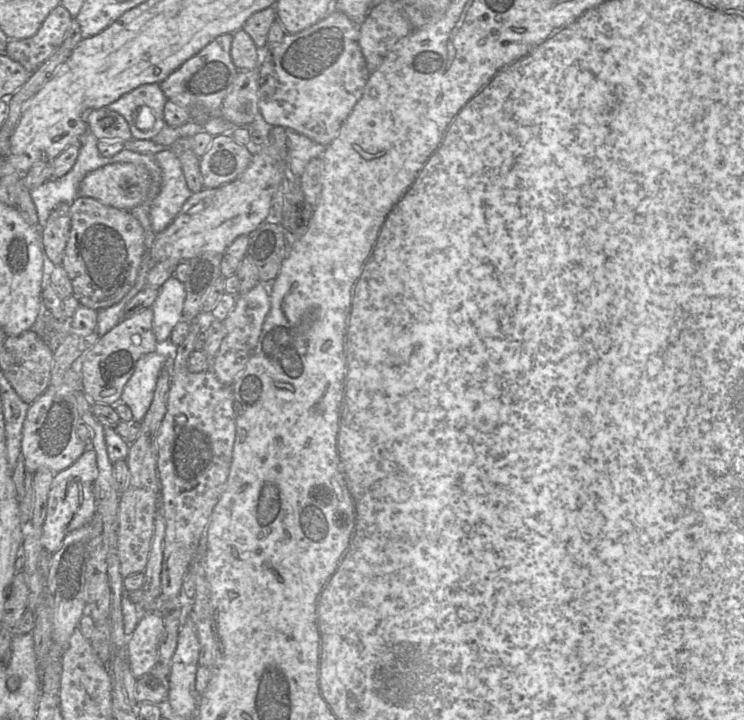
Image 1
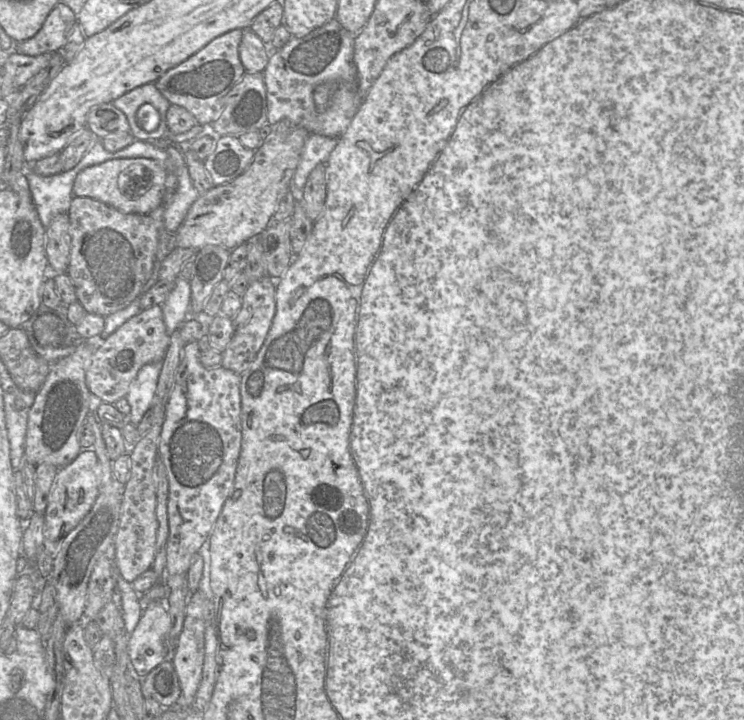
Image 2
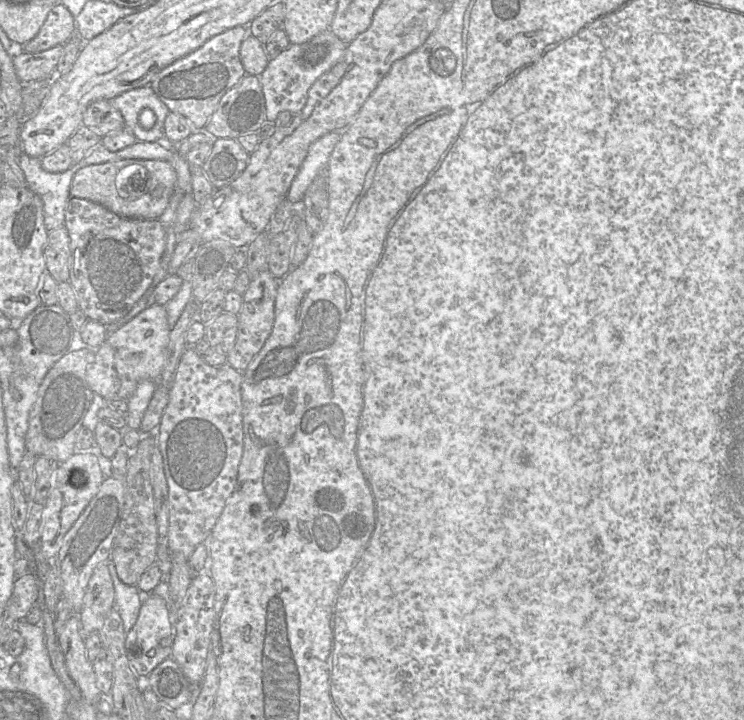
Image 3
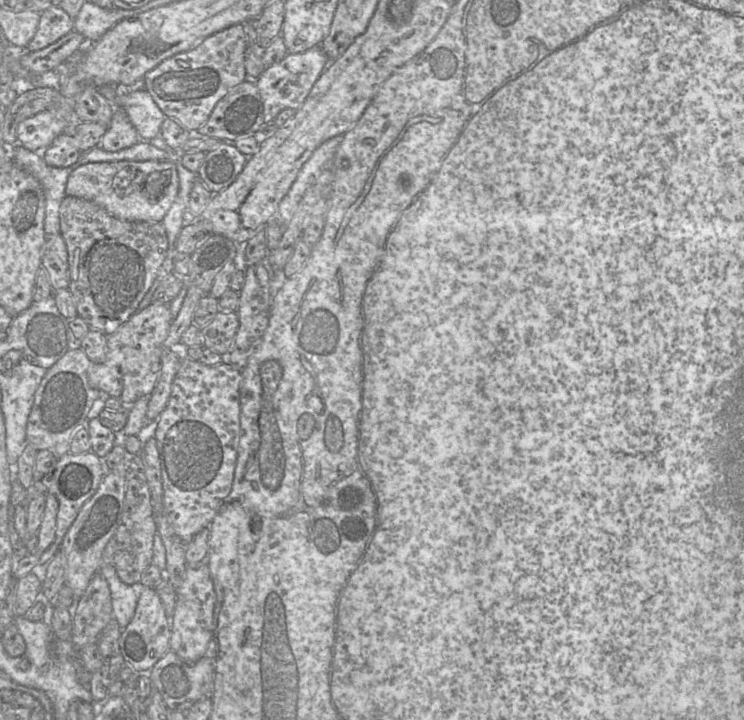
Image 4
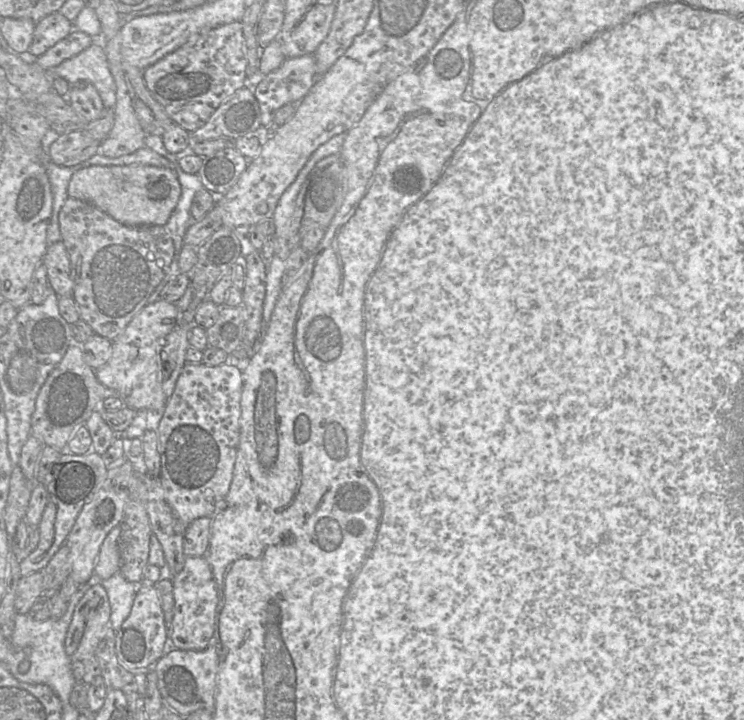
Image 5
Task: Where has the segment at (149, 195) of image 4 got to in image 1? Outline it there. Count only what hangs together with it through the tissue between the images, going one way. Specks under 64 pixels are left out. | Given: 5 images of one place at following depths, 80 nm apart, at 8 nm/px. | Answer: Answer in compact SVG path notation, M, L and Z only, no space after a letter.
M117 162L89 172L79 185L79 196L91 197L104 205L130 211L148 195L151 177L139 164Z

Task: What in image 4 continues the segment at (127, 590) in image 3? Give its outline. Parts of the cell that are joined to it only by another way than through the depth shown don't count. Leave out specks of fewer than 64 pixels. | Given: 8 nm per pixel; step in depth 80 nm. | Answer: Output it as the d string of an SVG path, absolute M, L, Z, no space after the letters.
M102 565L99 573L109 585L113 618L117 620L123 630L133 619L139 597L131 585L125 584L119 579L114 565Z

